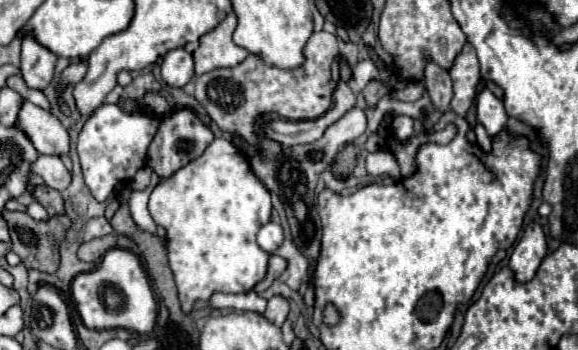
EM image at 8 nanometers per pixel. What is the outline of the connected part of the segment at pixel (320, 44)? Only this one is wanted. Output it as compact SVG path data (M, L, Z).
M315 31L303 49L303 57L303 65L297 69L279 69L275 65L267 65L261 55L249 55L235 67L199 75L195 81L195 97L219 129L239 133L245 141L257 143L255 121L263 113L273 111L285 119L299 121L317 119L329 109L333 89L339 83L341 55L337 37L327 31Z

